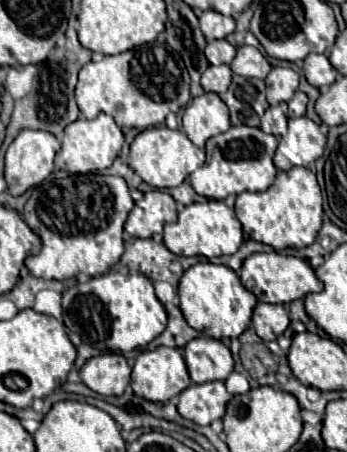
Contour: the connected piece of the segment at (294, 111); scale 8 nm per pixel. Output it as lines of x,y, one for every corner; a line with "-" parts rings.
296,92
294,98
288,102
288,114
290,118
298,118
306,114
306,104
308,104
308,96
304,92

